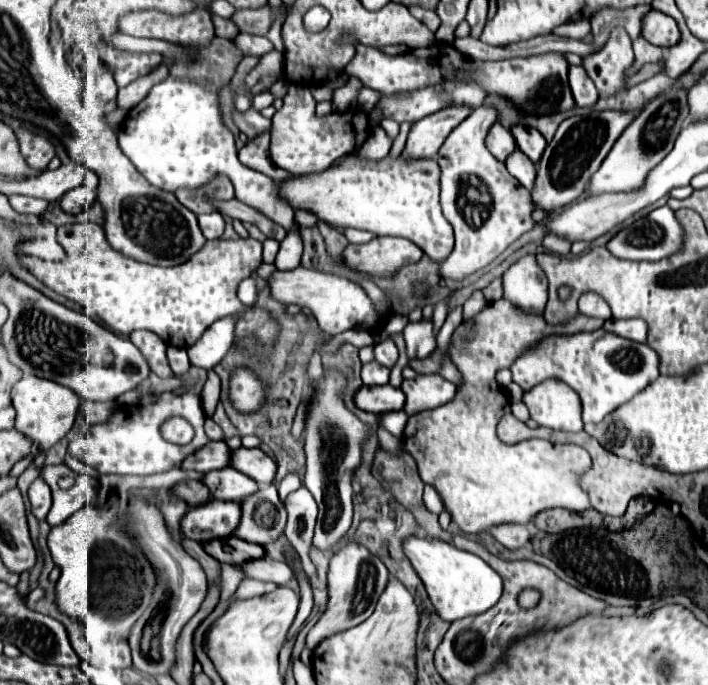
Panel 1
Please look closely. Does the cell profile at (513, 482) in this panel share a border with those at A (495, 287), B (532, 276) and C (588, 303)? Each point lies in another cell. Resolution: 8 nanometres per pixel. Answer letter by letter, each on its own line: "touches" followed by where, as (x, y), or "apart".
A: touches (494, 300)
B: touches (520, 309)
C: touches (591, 316)

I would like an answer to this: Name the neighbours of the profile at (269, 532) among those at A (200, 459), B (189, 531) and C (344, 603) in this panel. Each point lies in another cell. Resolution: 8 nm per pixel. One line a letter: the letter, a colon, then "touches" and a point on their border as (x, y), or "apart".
A: apart
B: touches (239, 519)
C: apart

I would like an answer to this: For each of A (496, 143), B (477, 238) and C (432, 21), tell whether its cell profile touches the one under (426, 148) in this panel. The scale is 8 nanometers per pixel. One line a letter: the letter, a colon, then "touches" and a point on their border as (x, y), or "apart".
A: apart
B: touches (451, 132)
C: apart

